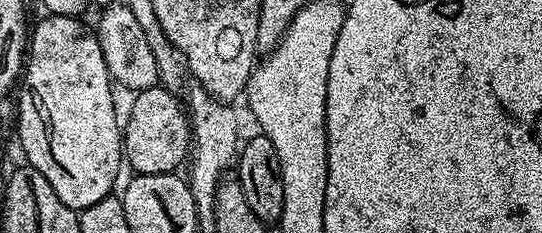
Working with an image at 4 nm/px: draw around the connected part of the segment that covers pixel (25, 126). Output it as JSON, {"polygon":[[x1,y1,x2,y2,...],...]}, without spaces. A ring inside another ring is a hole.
{"polygon":[[43,16,43,21,38,26,33,26,32,32,28,37,28,56,24,62,24,84,21,86,22,98,18,101,18,141,22,144,22,153,26,156,25,160,36,171,40,171,40,175,44,175,44,179,48,179,48,183,52,183,52,191,56,191,56,195,69,209,81,211,92,207,92,203,100,203,100,199,111,196,114,180,118,177,118,168,124,165,124,150,122,147,123,130,120,128,120,113,114,110,114,93,110,72,104,63,104,51,100,51,100,43,97,36,93,32,90,33,81,24,83,23,77,17,52,17]]}

